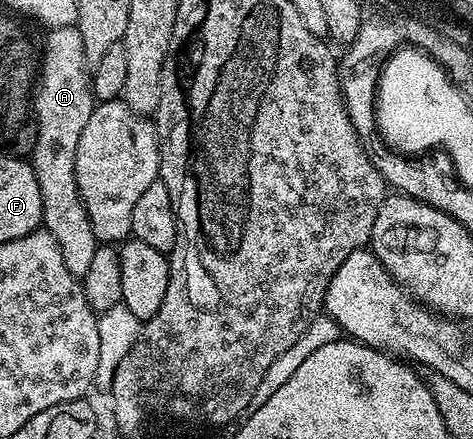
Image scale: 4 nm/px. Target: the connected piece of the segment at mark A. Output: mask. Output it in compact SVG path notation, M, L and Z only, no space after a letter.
M77 26L53 28L45 36L43 49L46 58L41 69L45 78L41 95L38 95L41 139L32 157L42 198L42 227L56 237L56 245L60 245L60 257L64 257L68 273L81 277L88 273L88 265L100 246L92 233L92 221L88 221L88 213L76 185L76 145L80 145L80 133L84 133L84 125L88 125L88 117L92 117L96 100L90 90L91 72Z

